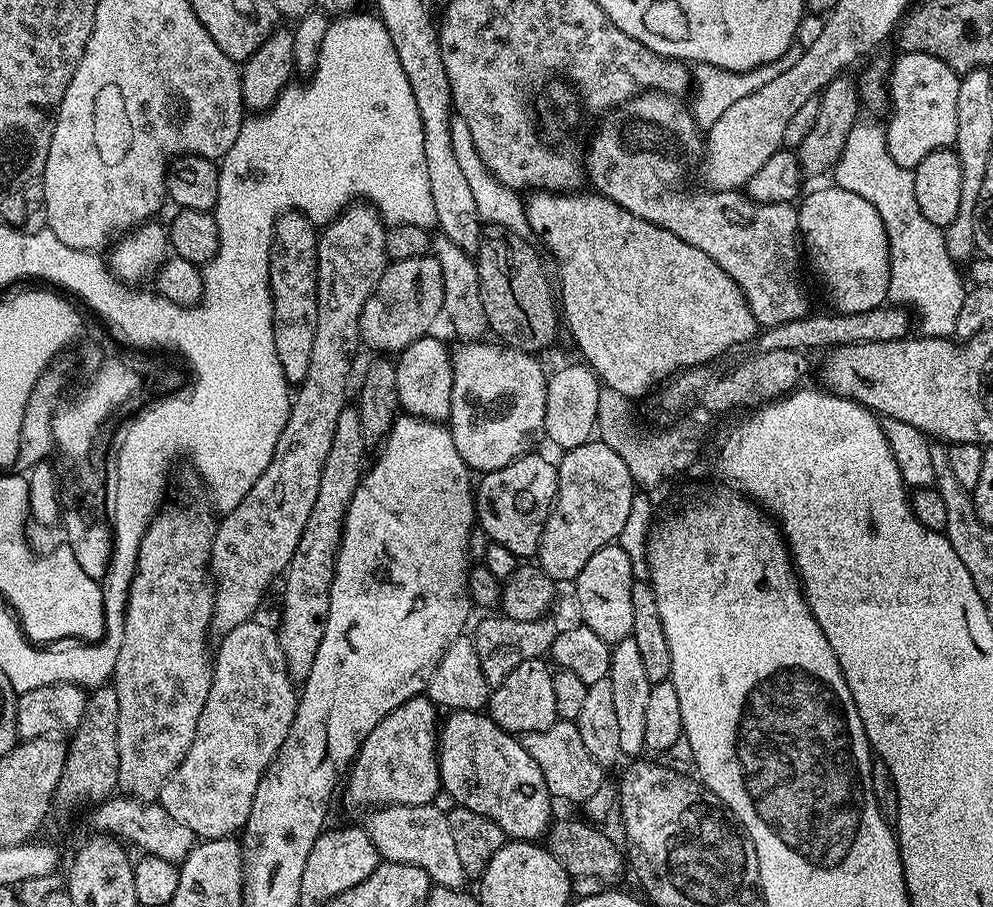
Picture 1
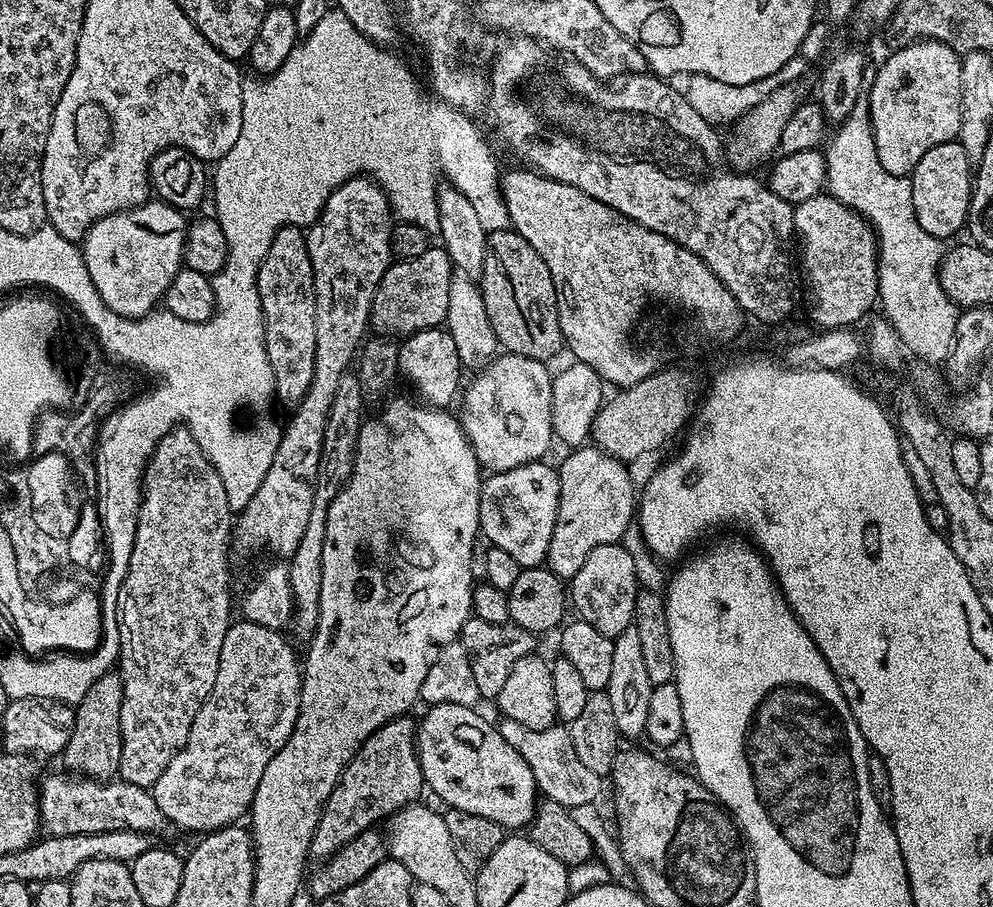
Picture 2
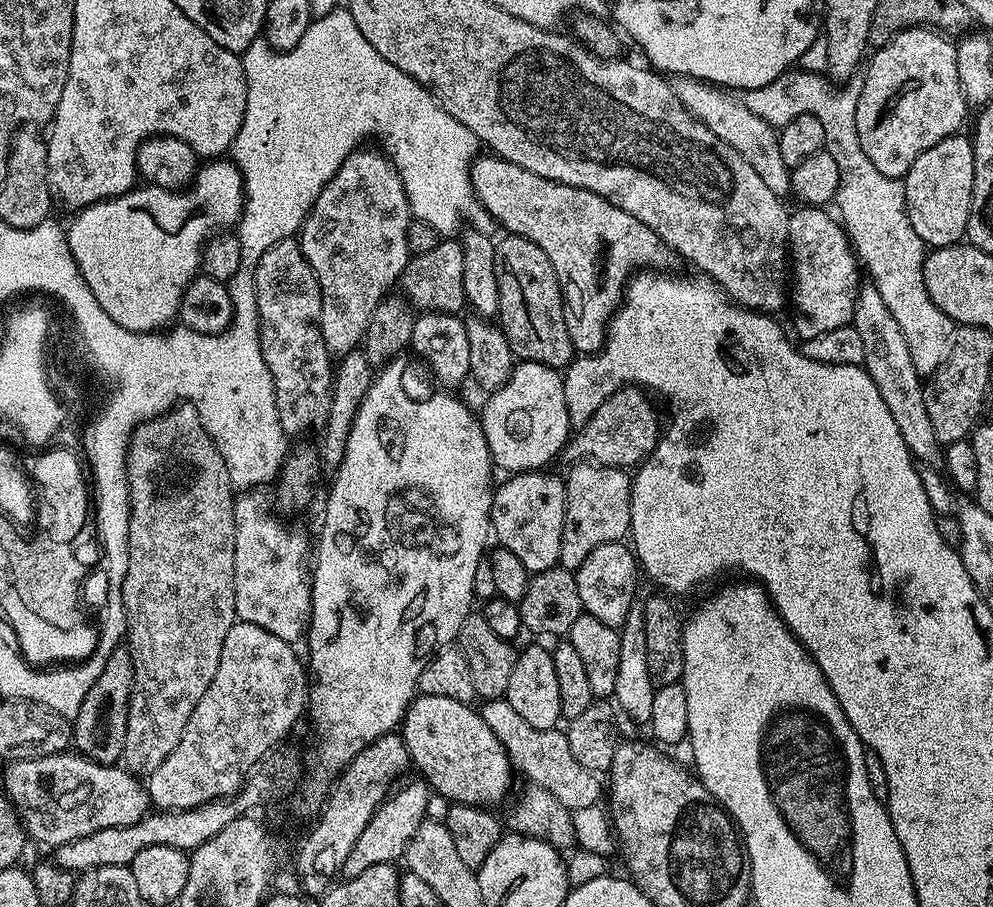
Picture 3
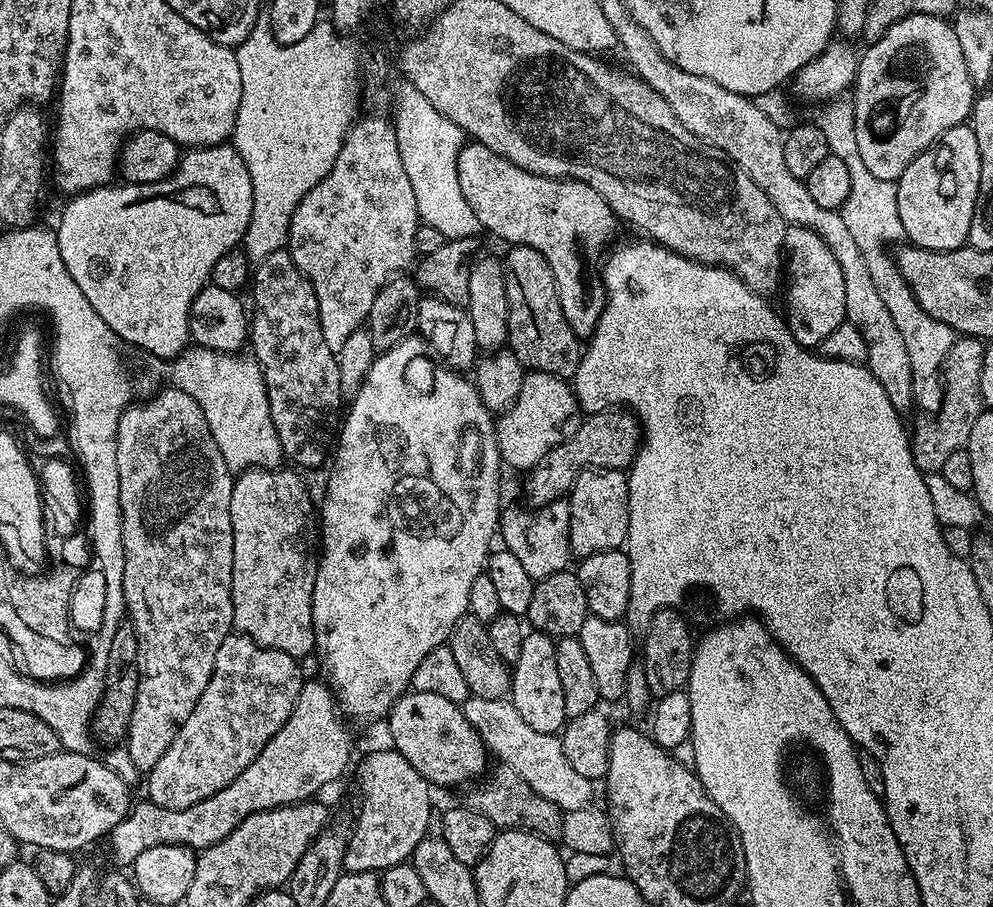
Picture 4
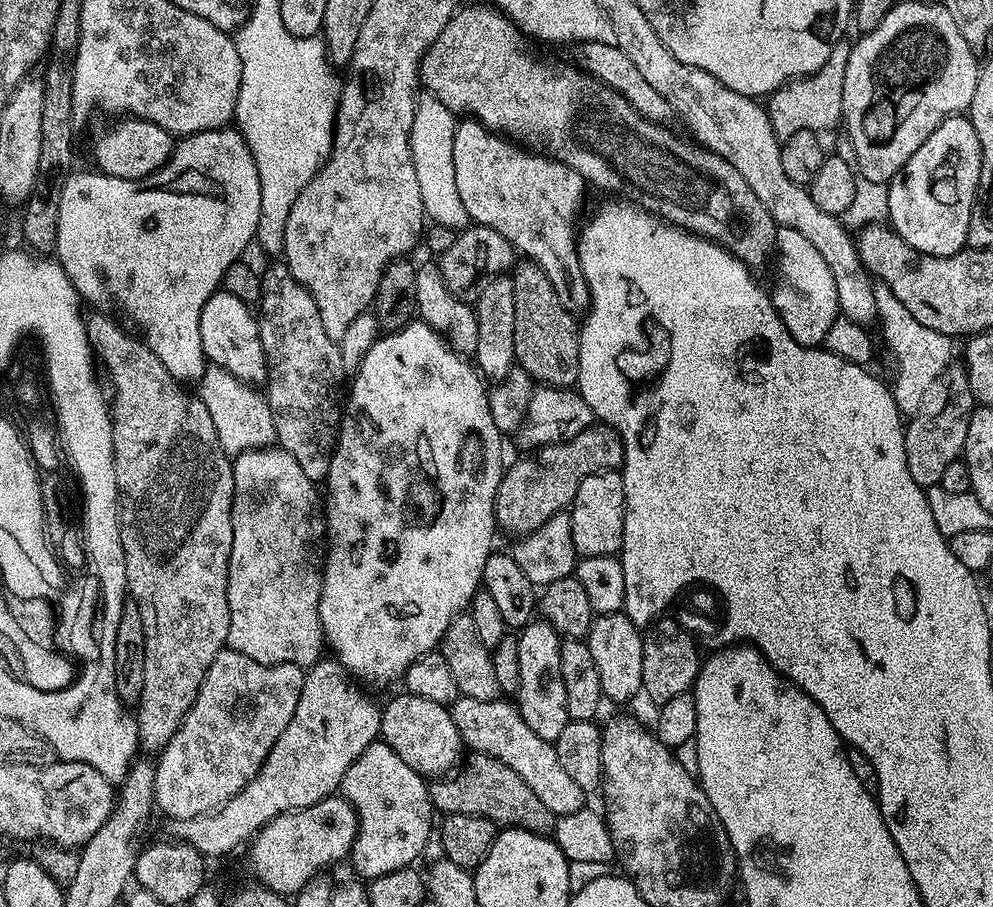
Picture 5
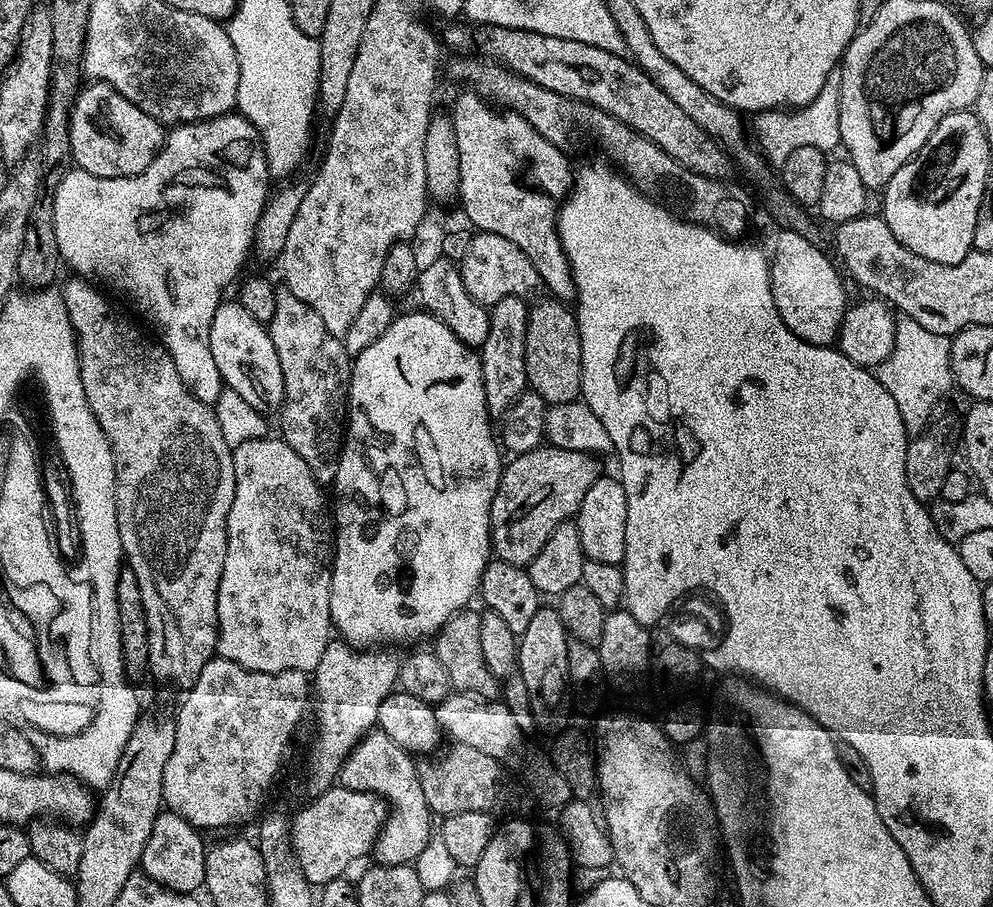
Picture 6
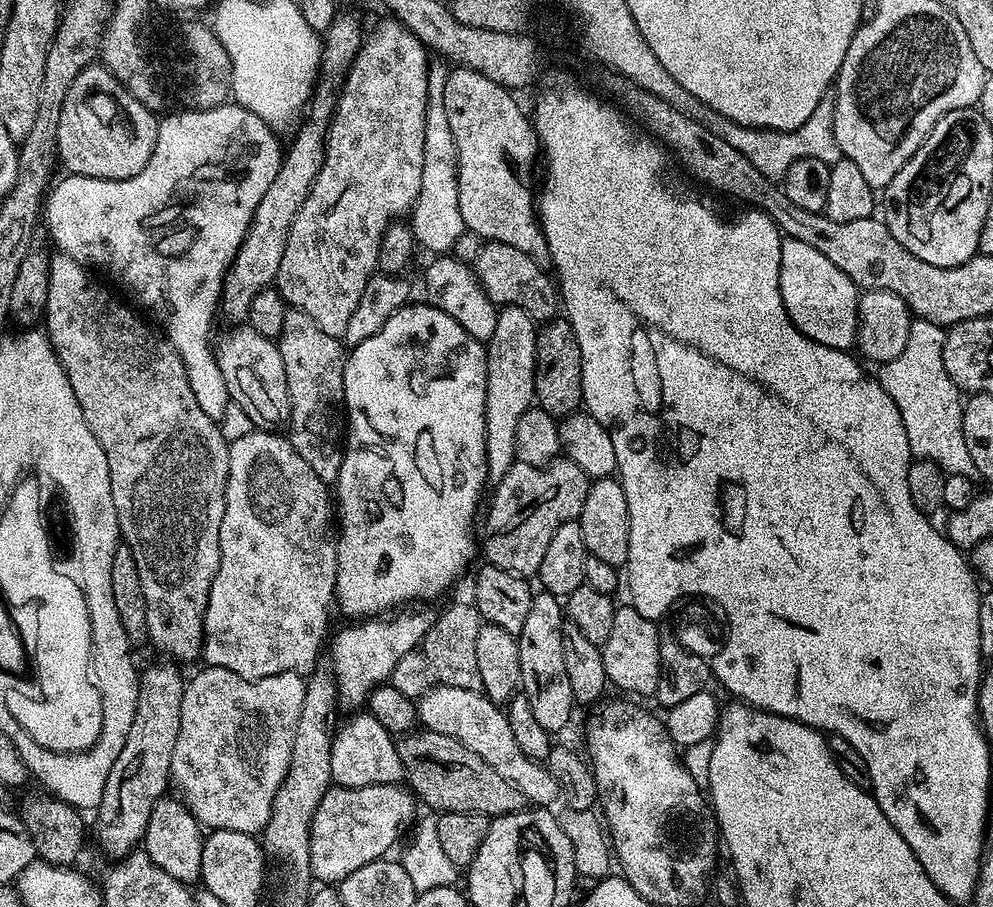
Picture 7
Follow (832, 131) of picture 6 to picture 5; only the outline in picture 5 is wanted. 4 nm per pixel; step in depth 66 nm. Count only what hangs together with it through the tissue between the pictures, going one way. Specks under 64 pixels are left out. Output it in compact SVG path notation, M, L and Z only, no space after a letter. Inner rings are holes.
M847 39L839 40L834 50L830 52L826 66L819 68L812 76L790 80L771 93L766 104L766 111L777 139L783 142L799 132L825 134L824 132L830 131L835 124L841 123L844 114L842 82L846 78L846 62L851 49L852 44Z

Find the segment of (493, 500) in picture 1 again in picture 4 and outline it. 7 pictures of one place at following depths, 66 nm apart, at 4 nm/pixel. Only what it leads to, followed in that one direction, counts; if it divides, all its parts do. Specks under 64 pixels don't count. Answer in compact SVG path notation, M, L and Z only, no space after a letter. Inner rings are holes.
M567 499L554 500L550 504L536 506L533 512L519 512L512 508L501 511L498 525L499 539L504 539L503 547L518 562L522 562L526 574L530 574L532 581L544 580L550 574L558 574L569 567L568 560L573 559L572 548L568 544L570 530L570 510Z

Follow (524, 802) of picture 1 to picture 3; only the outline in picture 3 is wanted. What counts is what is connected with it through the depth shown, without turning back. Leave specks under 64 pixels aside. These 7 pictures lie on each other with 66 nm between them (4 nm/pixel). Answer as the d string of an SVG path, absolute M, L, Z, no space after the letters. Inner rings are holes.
M417 695L404 711L402 739L409 761L421 772L417 773L423 777L433 793L444 795L452 804L496 806L492 804L502 803L512 784L514 769L502 742L498 742L494 730L486 726L483 715L474 709L472 704L463 704L454 698Z

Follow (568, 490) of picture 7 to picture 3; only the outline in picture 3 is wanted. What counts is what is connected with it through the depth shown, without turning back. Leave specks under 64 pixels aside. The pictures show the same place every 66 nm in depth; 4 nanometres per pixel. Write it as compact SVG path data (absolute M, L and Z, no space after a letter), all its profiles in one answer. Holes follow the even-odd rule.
M625 386L608 395L597 408L591 409L589 416L592 417L583 421L584 429L577 436L575 433L571 437L570 448L605 468L635 469L656 451L662 435L656 408L643 395L647 396L636 386Z

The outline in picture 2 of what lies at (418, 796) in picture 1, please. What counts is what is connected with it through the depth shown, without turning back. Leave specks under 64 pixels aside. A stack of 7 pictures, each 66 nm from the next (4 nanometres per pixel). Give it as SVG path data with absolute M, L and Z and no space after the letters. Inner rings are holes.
M405 714L386 722L374 734L370 734L370 738L366 738L364 745L344 768L340 781L334 786L318 818L308 851L313 861L327 860L339 848L358 838L358 834L376 826L380 819L391 818L407 804L417 803L421 799L426 785L420 758L416 753L417 721L412 718Z

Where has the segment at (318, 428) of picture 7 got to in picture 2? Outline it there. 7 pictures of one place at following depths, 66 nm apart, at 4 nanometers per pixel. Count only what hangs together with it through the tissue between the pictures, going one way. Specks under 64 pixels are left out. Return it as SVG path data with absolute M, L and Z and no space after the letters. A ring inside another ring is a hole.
M299 227L280 228L274 234L274 242L270 242L270 250L266 250L266 258L258 270L258 294L264 315L266 358L270 358L274 374L274 396L292 410L302 402L306 390L310 390L314 348L318 346L314 266L310 262L307 235Z

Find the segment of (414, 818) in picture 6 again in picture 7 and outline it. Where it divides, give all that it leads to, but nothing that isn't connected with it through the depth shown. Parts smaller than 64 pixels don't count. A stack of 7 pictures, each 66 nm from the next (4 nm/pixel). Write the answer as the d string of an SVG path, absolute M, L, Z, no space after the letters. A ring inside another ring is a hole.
M352 714L352 717L345 724L343 721L332 737L330 774L333 785L345 788L361 788L367 784L400 784L405 779L404 767L402 766L402 758L398 758L393 733L388 732L386 726L382 726L382 722L378 722L378 718L374 718L370 714L356 715L360 714Z

